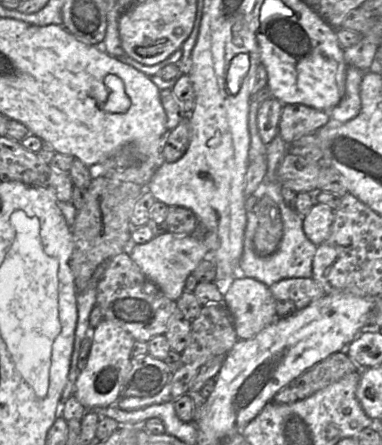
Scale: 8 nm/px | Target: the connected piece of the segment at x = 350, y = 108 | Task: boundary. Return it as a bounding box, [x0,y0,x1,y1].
[329,66,365,123]

